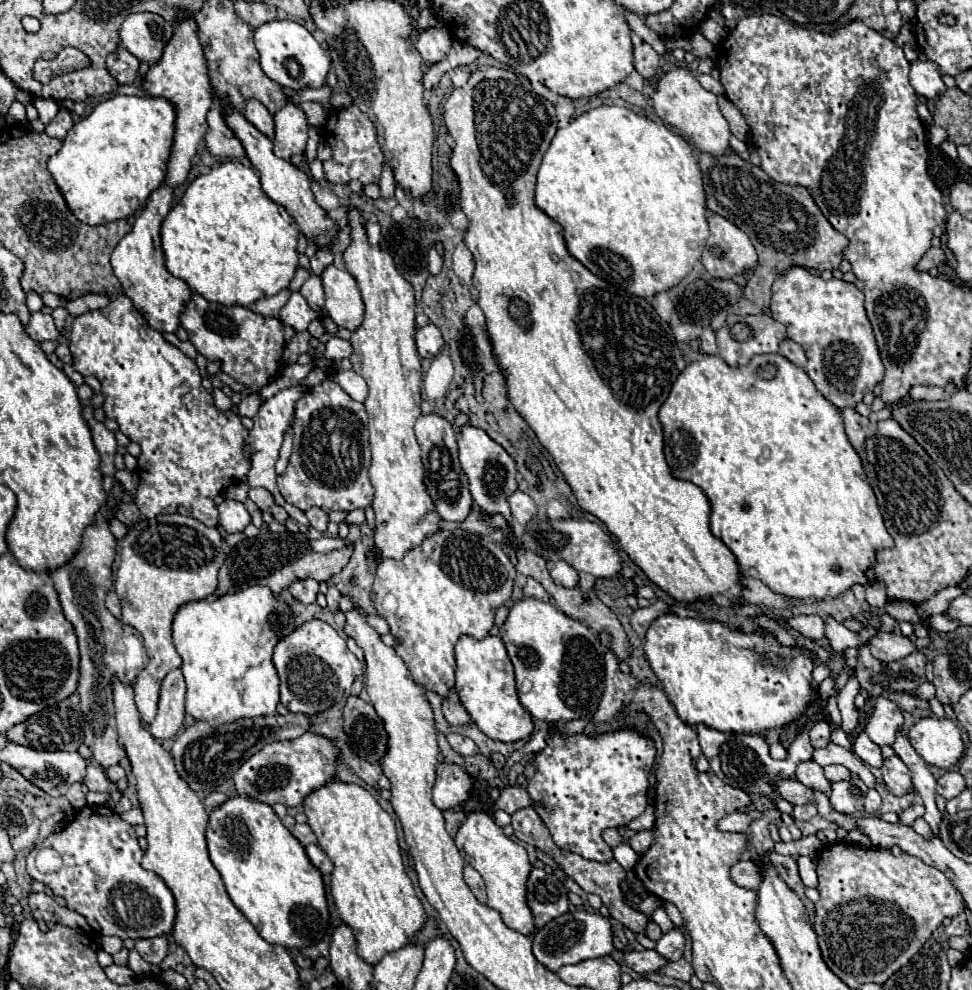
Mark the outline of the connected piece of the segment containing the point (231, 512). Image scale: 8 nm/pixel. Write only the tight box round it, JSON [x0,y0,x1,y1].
[218,499,250,533]

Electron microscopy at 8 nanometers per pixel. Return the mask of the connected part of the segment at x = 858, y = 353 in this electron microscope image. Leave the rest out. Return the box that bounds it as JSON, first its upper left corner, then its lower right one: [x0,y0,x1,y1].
[770,267,884,407]

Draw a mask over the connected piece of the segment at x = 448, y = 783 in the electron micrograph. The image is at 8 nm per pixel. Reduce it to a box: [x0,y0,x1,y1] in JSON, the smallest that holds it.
[434,763,472,809]

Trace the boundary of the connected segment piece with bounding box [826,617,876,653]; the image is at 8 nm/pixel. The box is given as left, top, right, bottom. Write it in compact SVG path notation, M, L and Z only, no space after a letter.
M832 617L826 619L826 639L830 641L830 647L836 653L842 653L850 645L856 647L856 645L866 643L874 633L876 633L876 629L870 627L870 629L862 629L862 633L856 635L850 629L846 629L842 623L838 623L836 619L832 619Z

